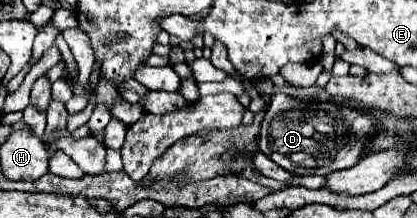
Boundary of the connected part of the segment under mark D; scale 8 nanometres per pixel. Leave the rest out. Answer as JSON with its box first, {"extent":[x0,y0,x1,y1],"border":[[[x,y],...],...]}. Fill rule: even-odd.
{"extent":[258,92,374,176],"border":[[[282,92],[266,96],[264,100],[268,106],[260,126],[258,148],[292,174],[326,176],[328,172],[350,168],[362,158],[362,148],[374,134],[368,116],[352,108],[324,102],[302,102]]]}

